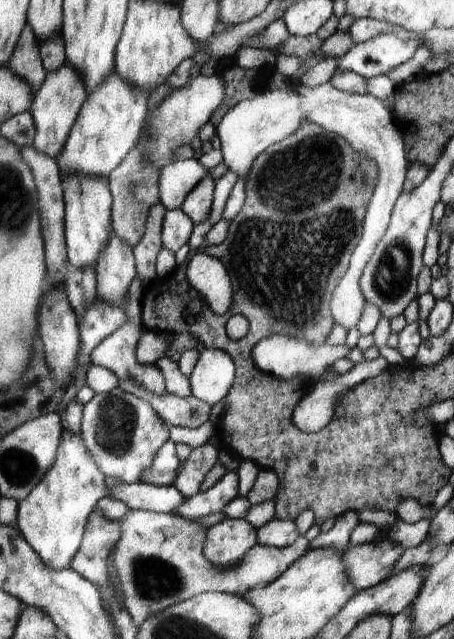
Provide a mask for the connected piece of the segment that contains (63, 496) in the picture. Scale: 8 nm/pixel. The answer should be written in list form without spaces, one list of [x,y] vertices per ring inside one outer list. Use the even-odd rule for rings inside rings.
[[[65,430],[58,452],[56,465],[50,469],[46,479],[28,499],[19,502],[17,526],[41,554],[46,565],[62,571],[73,569],[72,561],[81,552],[90,519],[98,511],[100,499],[110,496],[110,491],[107,477],[90,453],[82,432]]]

